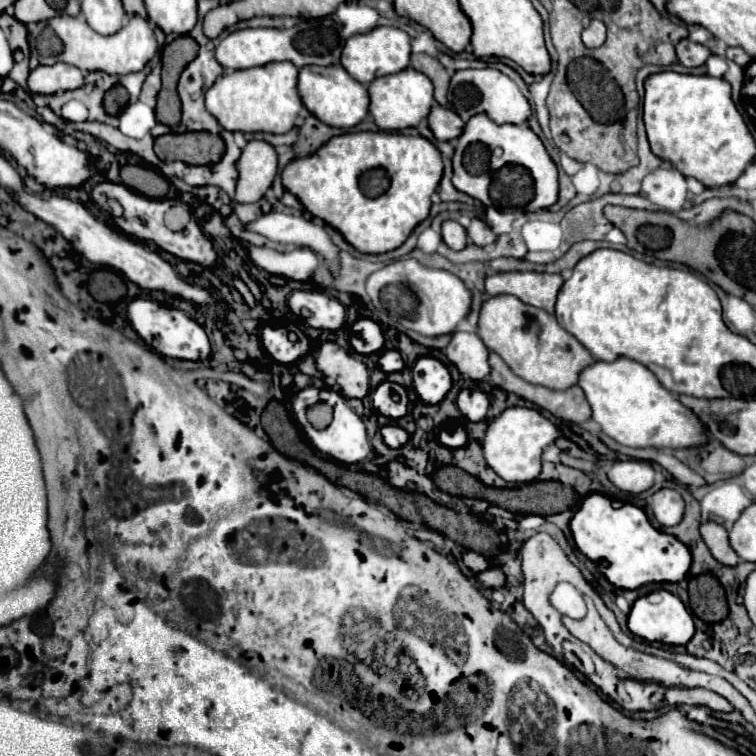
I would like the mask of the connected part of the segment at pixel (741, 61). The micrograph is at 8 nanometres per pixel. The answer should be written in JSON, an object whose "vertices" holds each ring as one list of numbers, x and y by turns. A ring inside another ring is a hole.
{"vertices":[[726,48,726,54,724,54,728,60,732,60,732,62,736,62,738,66,748,66,748,62,750,62,750,56,742,50,742,48]]}

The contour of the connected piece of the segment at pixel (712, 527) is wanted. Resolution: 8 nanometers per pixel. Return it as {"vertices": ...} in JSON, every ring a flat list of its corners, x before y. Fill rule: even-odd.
{"vertices":[[704,522,704,524,700,524,700,534,702,534,706,546,710,548,712,556,720,564,724,564,724,566,736,566,738,564,738,554,732,550,732,546,728,542,728,532,722,524]]}

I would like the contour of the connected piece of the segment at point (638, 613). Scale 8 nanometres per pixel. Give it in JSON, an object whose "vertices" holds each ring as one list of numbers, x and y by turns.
{"vertices":[[656,590,646,596,640,596,628,612,628,630,648,642,664,644,686,644,694,636,694,620,686,610,682,600,666,590]]}

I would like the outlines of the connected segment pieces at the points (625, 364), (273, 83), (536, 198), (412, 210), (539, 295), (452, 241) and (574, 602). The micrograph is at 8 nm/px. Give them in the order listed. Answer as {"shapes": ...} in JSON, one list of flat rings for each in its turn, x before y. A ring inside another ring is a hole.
{"shapes":[[[616,358,612,362,596,360,594,364,582,368,578,376,578,386,584,390,586,400,592,408,592,420,598,422,602,432,616,440,618,444,624,446,634,446,634,448,690,448,690,446,702,446,706,444,706,434,704,426,692,418,690,410,684,410,680,402,676,402,676,396,664,386,660,386,658,378,640,362,630,360,630,358]],[[270,62,268,66,245,70,224,69,224,74,206,90,206,110,230,132,284,134,294,128,294,120,302,108,296,82,298,68,292,62]],[[486,114,472,116,458,138,452,164,454,164,452,184,460,192,480,200,484,206,494,206,502,212,516,208,530,212,538,208,550,208,558,200,558,168,548,156,540,138,528,128,528,124,494,124]],[[350,132,330,138,314,154,294,158,282,170,282,184,316,218,336,228,342,238,362,254,384,254,396,250,412,230,428,218,430,196,442,178,442,158,438,148,422,136,404,136,394,132],[362,174,368,174,364,180]],[[498,272,486,278,486,294,512,294,522,302,542,308,546,312,554,312,556,294,562,286,560,274,546,272]],[[444,220,442,222,442,240,452,250,462,250,468,242,468,236,466,236,466,230,456,220]],[[562,582,560,586,556,586,550,602,556,606,556,610,560,614,570,616,574,620,580,620,586,616,586,602,584,602,582,594,572,584]]]}

